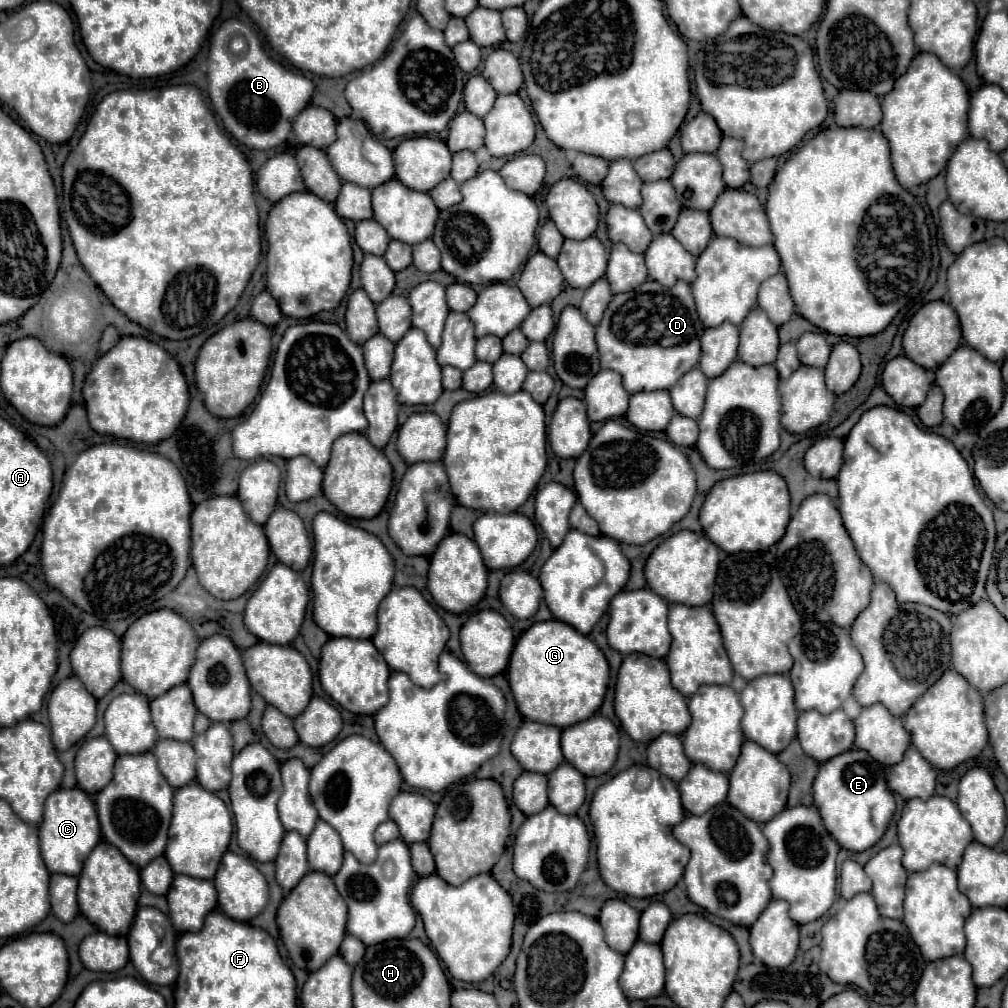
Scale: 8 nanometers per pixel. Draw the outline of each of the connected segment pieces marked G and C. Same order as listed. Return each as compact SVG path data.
M550 619L534 623L519 636L506 677L518 711L526 719L564 729L598 713L610 671L606 657L592 639L562 621Z
M58 789L54 791L44 805L44 819L38 829L40 835L40 849L42 859L50 873L66 873L66 875L78 875L82 871L82 865L94 845L100 841L100 825L96 817L96 807L90 801L90 797L78 789Z

